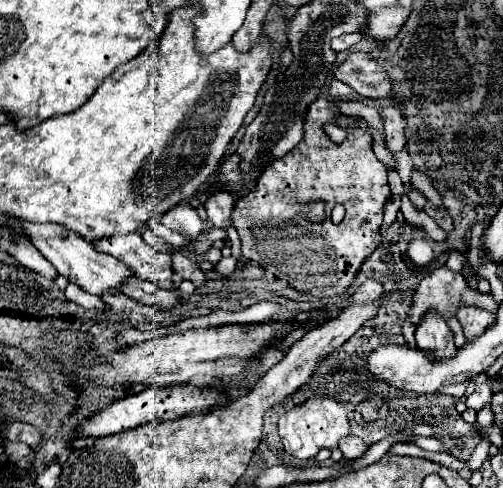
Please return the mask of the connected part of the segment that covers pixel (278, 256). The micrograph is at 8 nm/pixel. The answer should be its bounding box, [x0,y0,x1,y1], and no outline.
[232,100,390,296]

